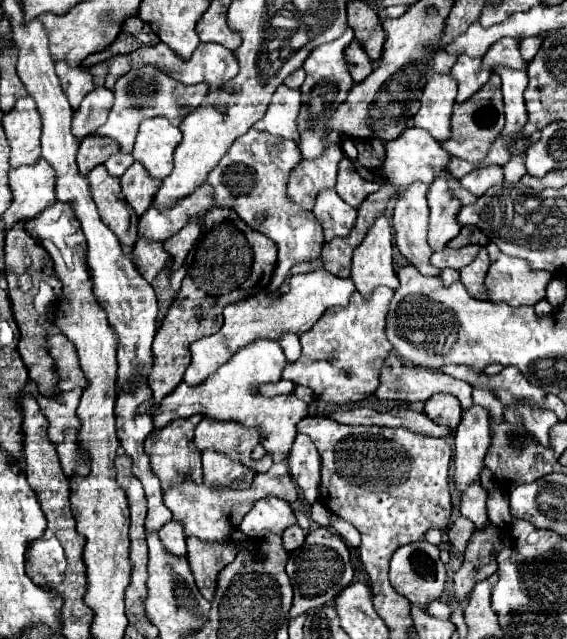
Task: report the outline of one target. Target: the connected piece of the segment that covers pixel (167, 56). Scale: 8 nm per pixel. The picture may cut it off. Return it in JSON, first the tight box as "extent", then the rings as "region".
{"extent":[105,44,239,90],"region":[[[157,44],[157,46],[143,46],[131,54],[123,54],[123,56],[113,56],[107,60],[109,62],[109,74],[105,78],[105,86],[109,90],[113,90],[115,82],[127,74],[127,70],[135,70],[135,66],[155,66],[159,70],[163,70],[167,76],[183,82],[183,84],[197,84],[197,82],[207,82],[209,86],[221,86],[225,84],[227,80],[231,80],[233,76],[237,76],[239,72],[239,66],[235,62],[235,56],[231,50],[223,48],[223,46],[217,46],[217,44],[199,44],[191,56],[191,60],[183,60],[179,58],[177,54],[171,52],[171,48],[167,44]]]}

